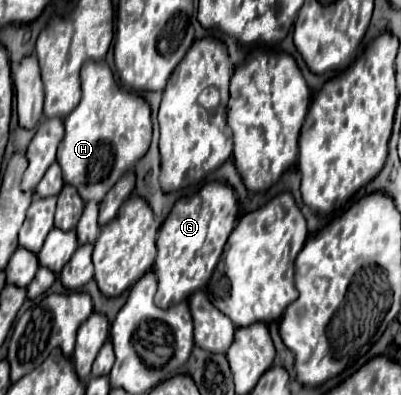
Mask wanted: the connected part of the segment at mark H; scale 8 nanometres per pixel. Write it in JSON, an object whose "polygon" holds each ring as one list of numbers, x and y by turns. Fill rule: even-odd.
{"polygon":[[85,62,81,66,81,102,63,120,65,138,57,150,63,180,77,188,79,196,101,202,119,176,135,166,151,144,151,108,141,96,117,86,105,62]]}

